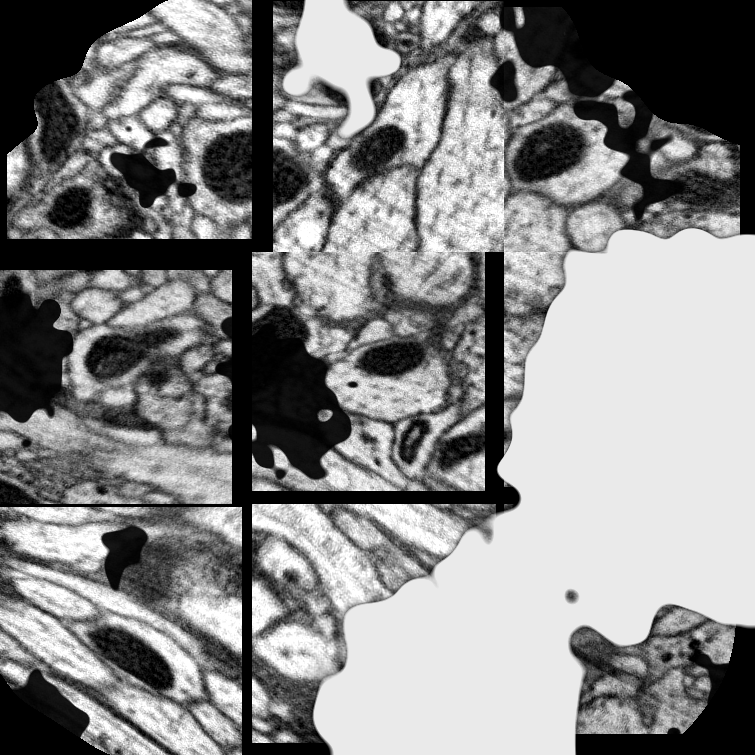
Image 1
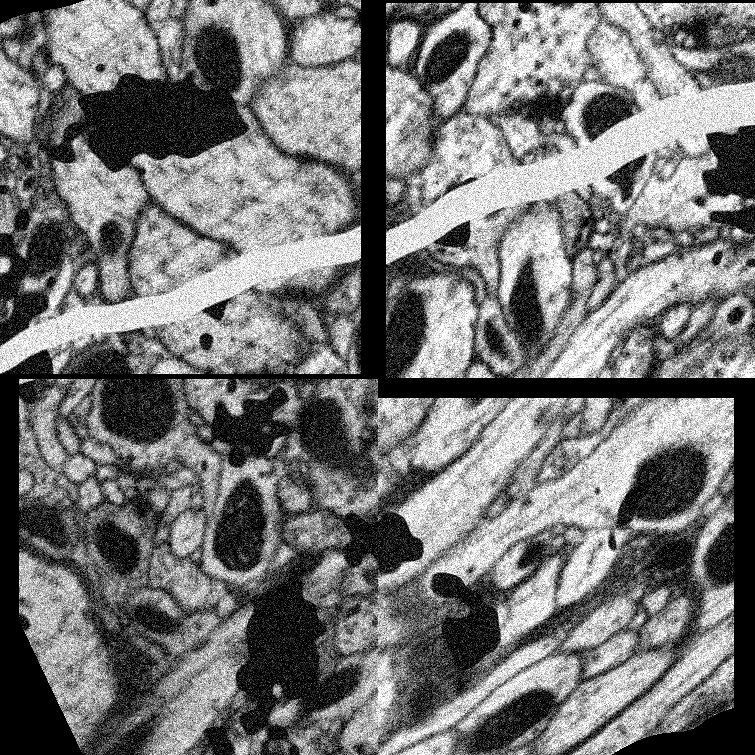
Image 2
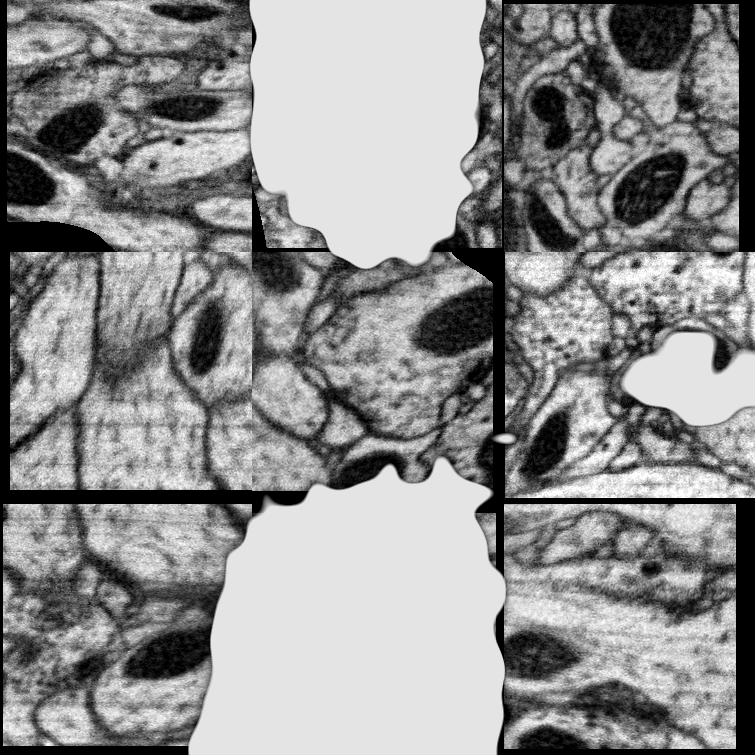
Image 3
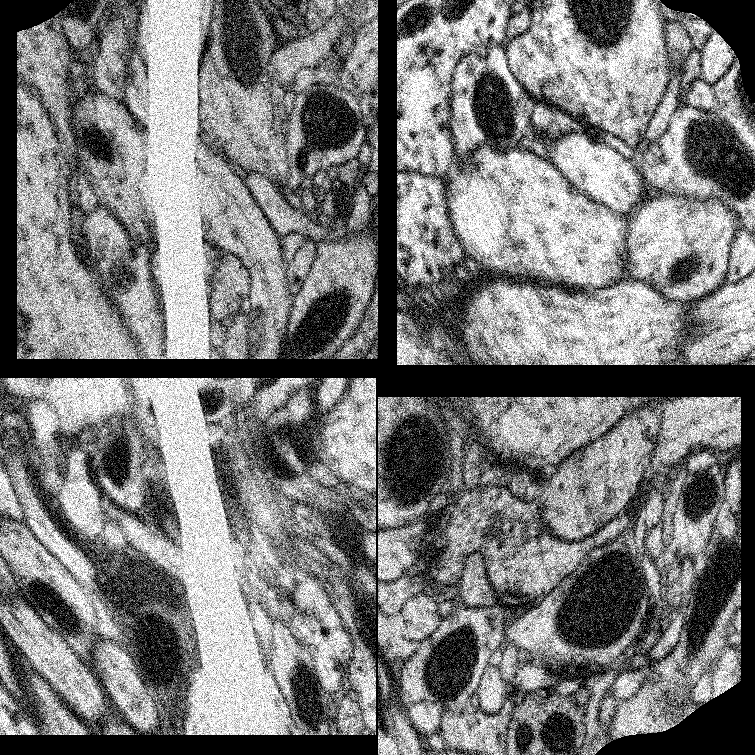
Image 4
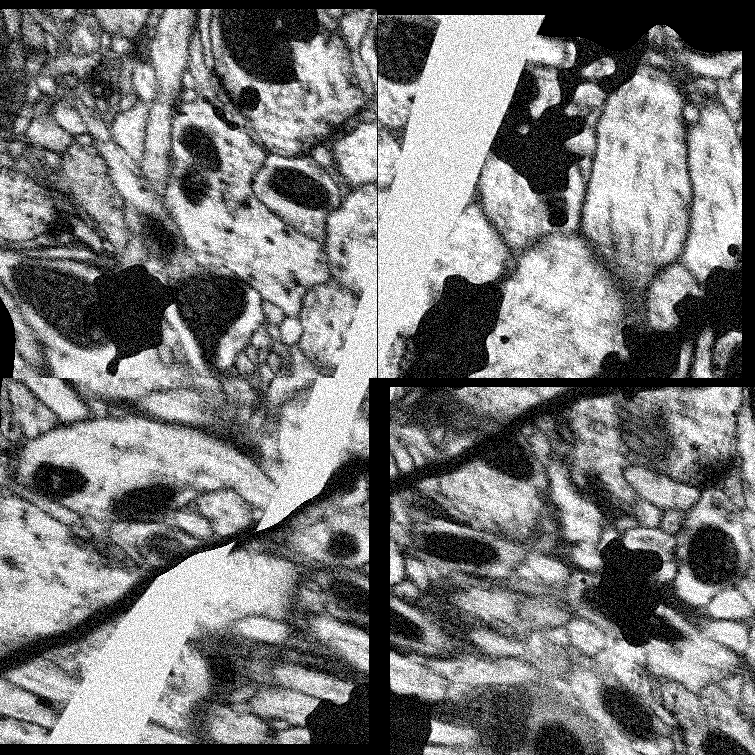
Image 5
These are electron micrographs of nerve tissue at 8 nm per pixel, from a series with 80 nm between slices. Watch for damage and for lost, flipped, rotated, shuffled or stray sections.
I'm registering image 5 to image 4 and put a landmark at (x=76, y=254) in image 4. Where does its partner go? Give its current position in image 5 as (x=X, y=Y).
(x=116, y=559)

